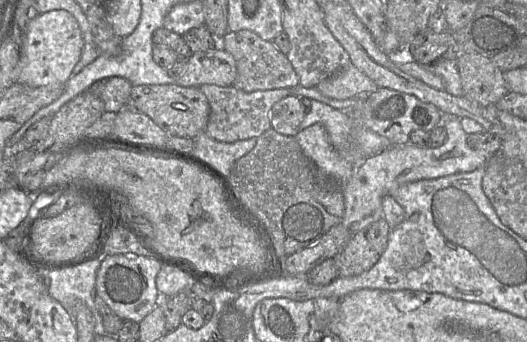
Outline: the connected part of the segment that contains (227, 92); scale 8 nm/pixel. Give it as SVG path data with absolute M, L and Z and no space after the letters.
M201 85L198 88L206 96L210 106L204 133L216 141L225 143L260 137L271 128L272 106L281 99L293 95L290 89L245 92L233 86Z

